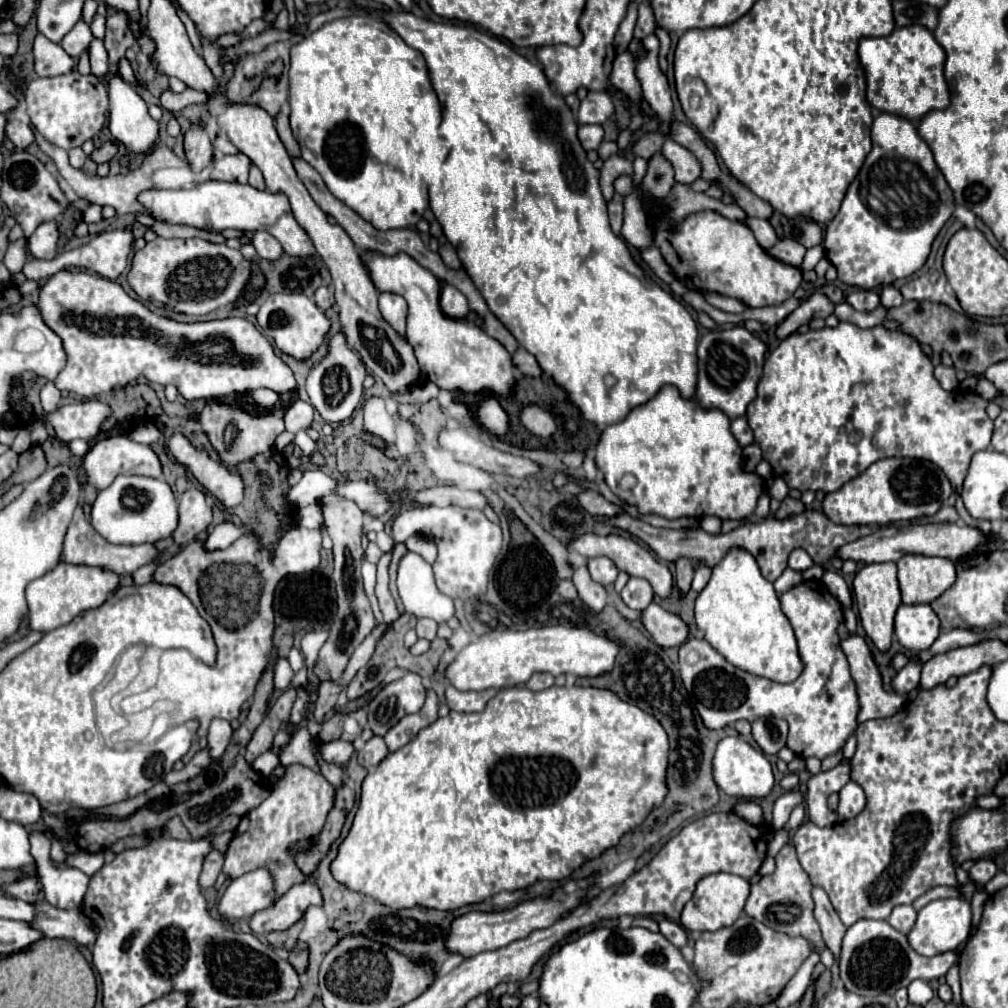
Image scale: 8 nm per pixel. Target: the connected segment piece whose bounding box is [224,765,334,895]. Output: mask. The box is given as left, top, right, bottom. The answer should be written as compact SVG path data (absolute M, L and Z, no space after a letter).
M290 765L290 767L286 767L284 777L274 787L270 797L260 807L256 807L248 815L244 815L240 825L236 827L236 831L234 831L236 835L230 841L230 847L226 851L224 873L228 877L236 879L236 877L244 875L246 871L252 871L252 869L258 869L258 867L268 867L272 871L274 879L276 879L276 895L284 895L292 885L302 883L306 879L306 875L296 867L294 857L290 855L290 849L292 851L296 851L296 849L302 851L302 849L308 849L314 843L312 839L322 831L326 815L332 809L332 805L334 805L334 787L320 773L316 773L316 771L312 771L312 769L304 767L304 765Z

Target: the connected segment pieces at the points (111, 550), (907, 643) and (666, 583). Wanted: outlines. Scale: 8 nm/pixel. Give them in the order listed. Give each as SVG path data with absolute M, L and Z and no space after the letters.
M82 499L74 511L74 519L68 527L68 533L66 533L66 543L64 543L64 561L68 563L76 563L76 565L96 565L96 567L104 567L104 569L110 569L118 575L130 575L134 573L138 567L146 565L146 563L152 563L156 561L162 551L156 549L156 545L152 543L144 543L144 545L114 545L114 543L108 543L90 523L88 519L84 517L84 509L82 509Z
M900 605L894 619L900 645L912 653L926 651L940 635L940 621L930 605Z
M586 533L584 537L572 541L570 547L572 547L574 551L578 551L580 555L584 555L584 557L608 557L608 559L618 567L618 571L626 571L630 577L644 577L644 579L648 579L650 585L652 585L652 589L654 589L654 593L656 593L658 597L662 597L662 599L670 597L670 593L672 593L674 583L672 583L672 573L670 573L670 569L668 569L664 563L660 563L658 559L654 559L644 547L640 547L638 543L634 543L634 541L628 539L628 537L620 537L620 535L598 537L598 535Z

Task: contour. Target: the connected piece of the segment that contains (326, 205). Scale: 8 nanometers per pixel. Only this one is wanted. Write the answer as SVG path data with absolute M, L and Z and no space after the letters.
M292 157L292 163L294 163L294 169L296 169L296 173L298 173L300 181L304 183L304 187L308 189L308 193L312 195L312 199L318 203L318 207L320 207L322 211L326 211L328 215L332 215L332 217L338 221L338 225L340 225L340 227L350 235L350 239L354 241L354 245L356 245L360 251L378 251L378 253L384 253L384 255L396 255L398 251L408 253L408 255L410 255L410 257L414 257L422 267L430 269L438 279L442 279L442 281L446 281L446 283L450 283L450 285L458 287L458 289L466 295L470 309L472 309L472 311L476 311L476 313L484 319L484 331L486 331L490 337L498 339L498 341L506 347L506 351L510 351L510 353L514 353L514 351L516 351L516 347L518 347L516 339L510 335L510 331L508 331L508 329L506 329L506 327L504 327L504 325L494 317L494 313L488 309L488 305L486 305L484 297L482 297L482 295L480 295L480 291L474 287L472 279L470 279L464 271L448 269L448 267L442 263L442 259L440 259L440 255L438 255L438 253L432 253L432 251L428 251L428 249L424 247L424 243L422 243L422 239L420 239L418 231L414 231L414 229L390 229L390 231L374 229L374 227L372 227L368 221L364 221L356 211L352 211L350 207L346 207L340 199L336 199L336 197L328 191L328 187L324 185L322 177L316 173L316 169L314 169L314 167L310 167L310 165L308 165L304 159L300 159L300 157Z

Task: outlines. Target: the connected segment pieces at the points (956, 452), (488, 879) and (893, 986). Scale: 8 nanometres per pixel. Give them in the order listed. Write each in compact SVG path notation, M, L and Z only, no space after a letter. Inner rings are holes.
M840 321L836 325L836 329L834 327L822 327L818 331L810 329L808 333L802 333L802 335L790 335L768 355L762 379L758 383L758 395L748 405L746 419L748 419L748 423L754 431L754 443L762 449L762 457L764 457L764 461L768 461L772 465L774 475L782 477L790 489L800 489L800 491L812 489L812 491L824 491L824 493L838 491L838 487L842 487L844 483L848 483L850 479L860 475L866 467L870 467L870 463L874 463L878 459L884 459L884 457L912 457L912 459L926 459L926 461L932 461L934 465L938 465L944 471L944 475L950 479L952 489L956 493L960 493L972 455L990 447L992 421L986 415L988 401L982 399L978 393L950 393L950 391L944 391L940 387L940 383L936 381L932 369L934 367L932 367L930 359L922 353L918 341L910 339L910 335L906 335L906 333L888 331L884 325L876 325L872 329L860 329L854 323ZM854 433L858 435L858 441L850 443L848 439Z
M552 685L550 689L544 689L544 691L530 691L528 687L508 687L508 689L500 689L486 705L484 711L480 713L458 713L458 711L450 711L446 717L438 717L434 723L430 723L430 727L424 727L422 731L418 731L418 735L406 745L406 747L400 747L398 751L390 753L380 765L378 765L378 771L376 769L370 769L366 779L362 781L362 795L360 795L360 805L358 805L358 811L354 815L354 821L352 821L352 827L346 835L346 839L340 843L338 847L338 855L334 857L334 861L330 863L330 871L334 875L334 879L342 885L346 885L348 889L356 891L356 893L362 893L366 897L372 897L374 901L390 907L390 909L410 909L410 907L430 907L430 909L440 909L440 911L452 911L452 909L458 909L462 905L470 905L470 903L480 903L488 897L494 897L496 893L500 891L516 891L516 889L526 889L530 887L532 883L540 881L540 879L548 879L548 881L560 881L560 879L566 879L574 869L578 869L584 859L592 859L592 857L598 857L602 851L606 851L608 847L614 847L620 837L634 829L636 825L640 825L644 821L644 817L654 809L658 807L664 797L666 797L666 767L668 767L668 739L666 739L666 731L664 727L648 713L644 713L642 709L638 709L636 705L630 705L630 703L624 703L622 699L618 699L612 691L606 691L606 689L592 689L592 687L558 687L558 685Z
M860 919L852 927L848 927L844 935L840 955L840 979L844 987L856 995L894 995L896 989L908 987L914 979L930 981L944 977L956 961L958 957L954 951L934 957L922 957L908 945L906 935L896 931L888 921Z

